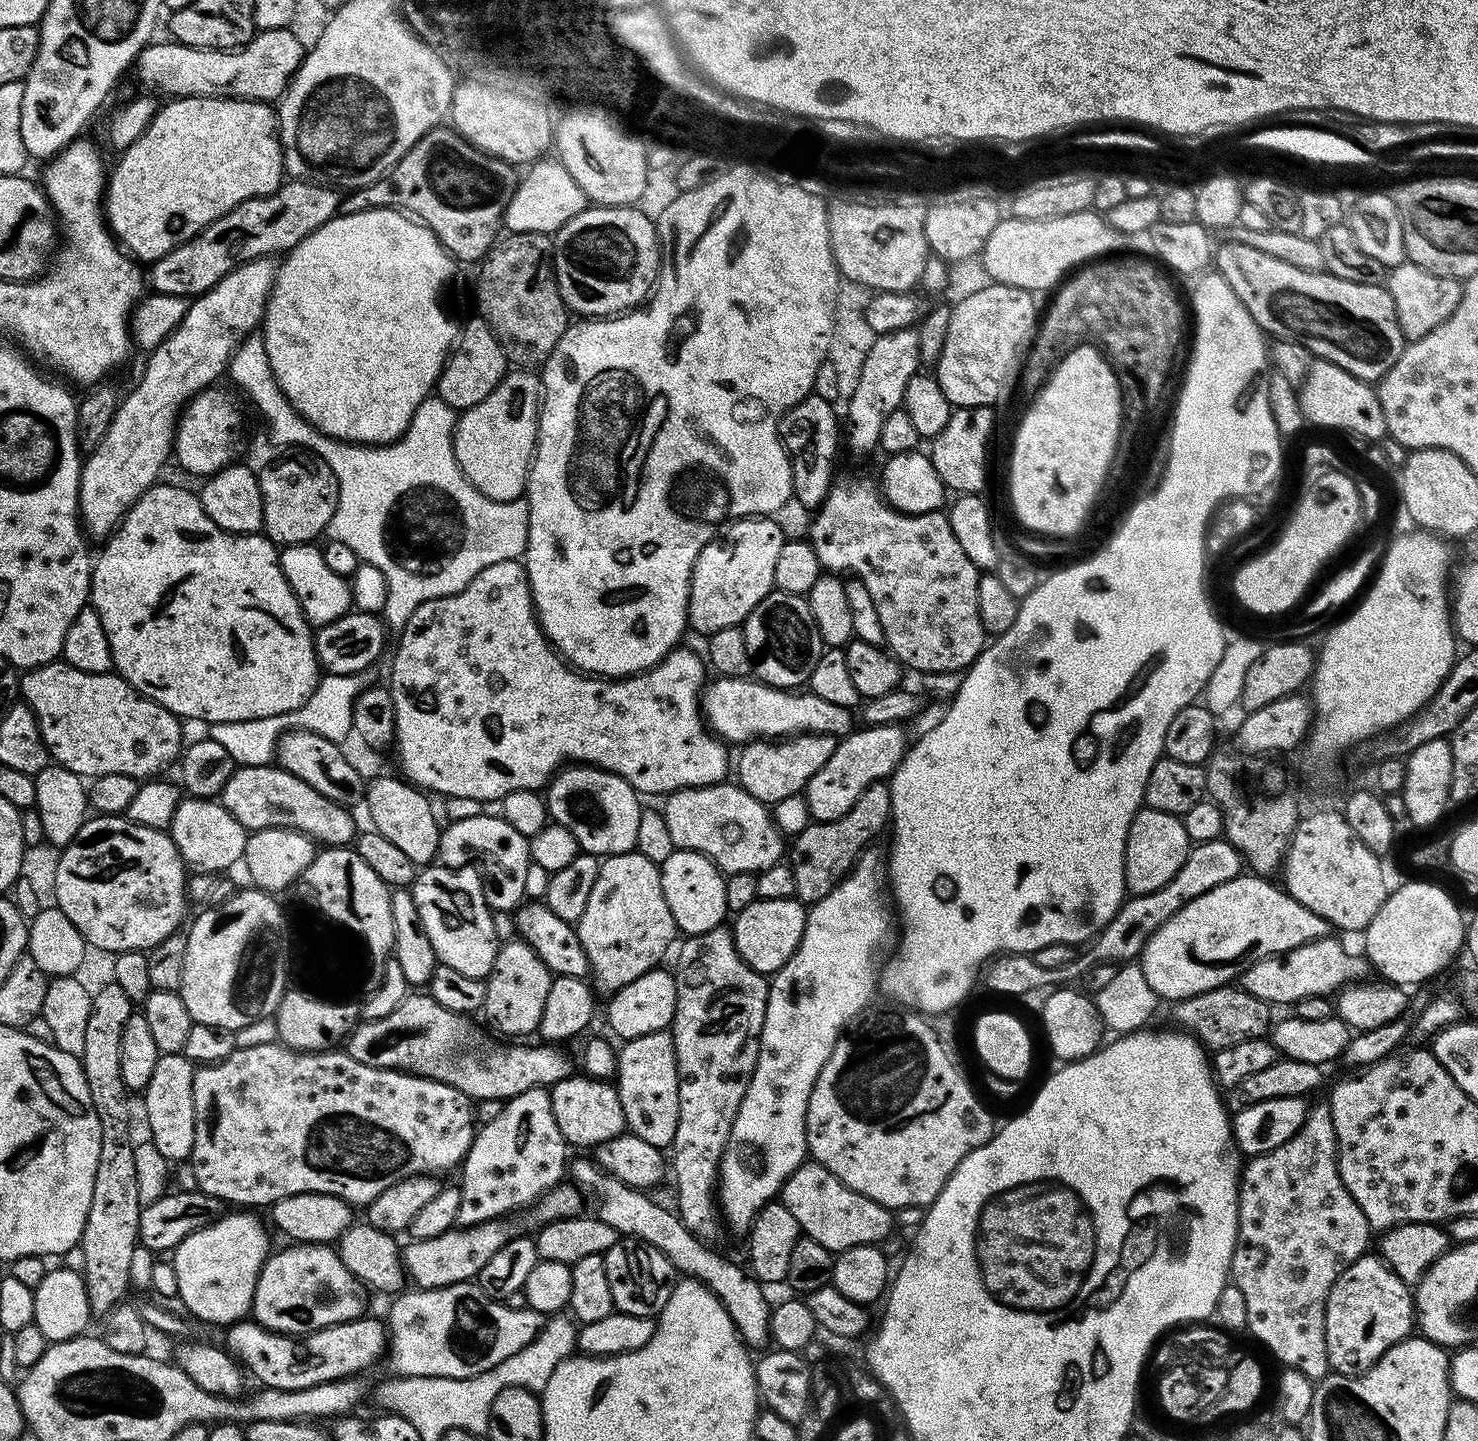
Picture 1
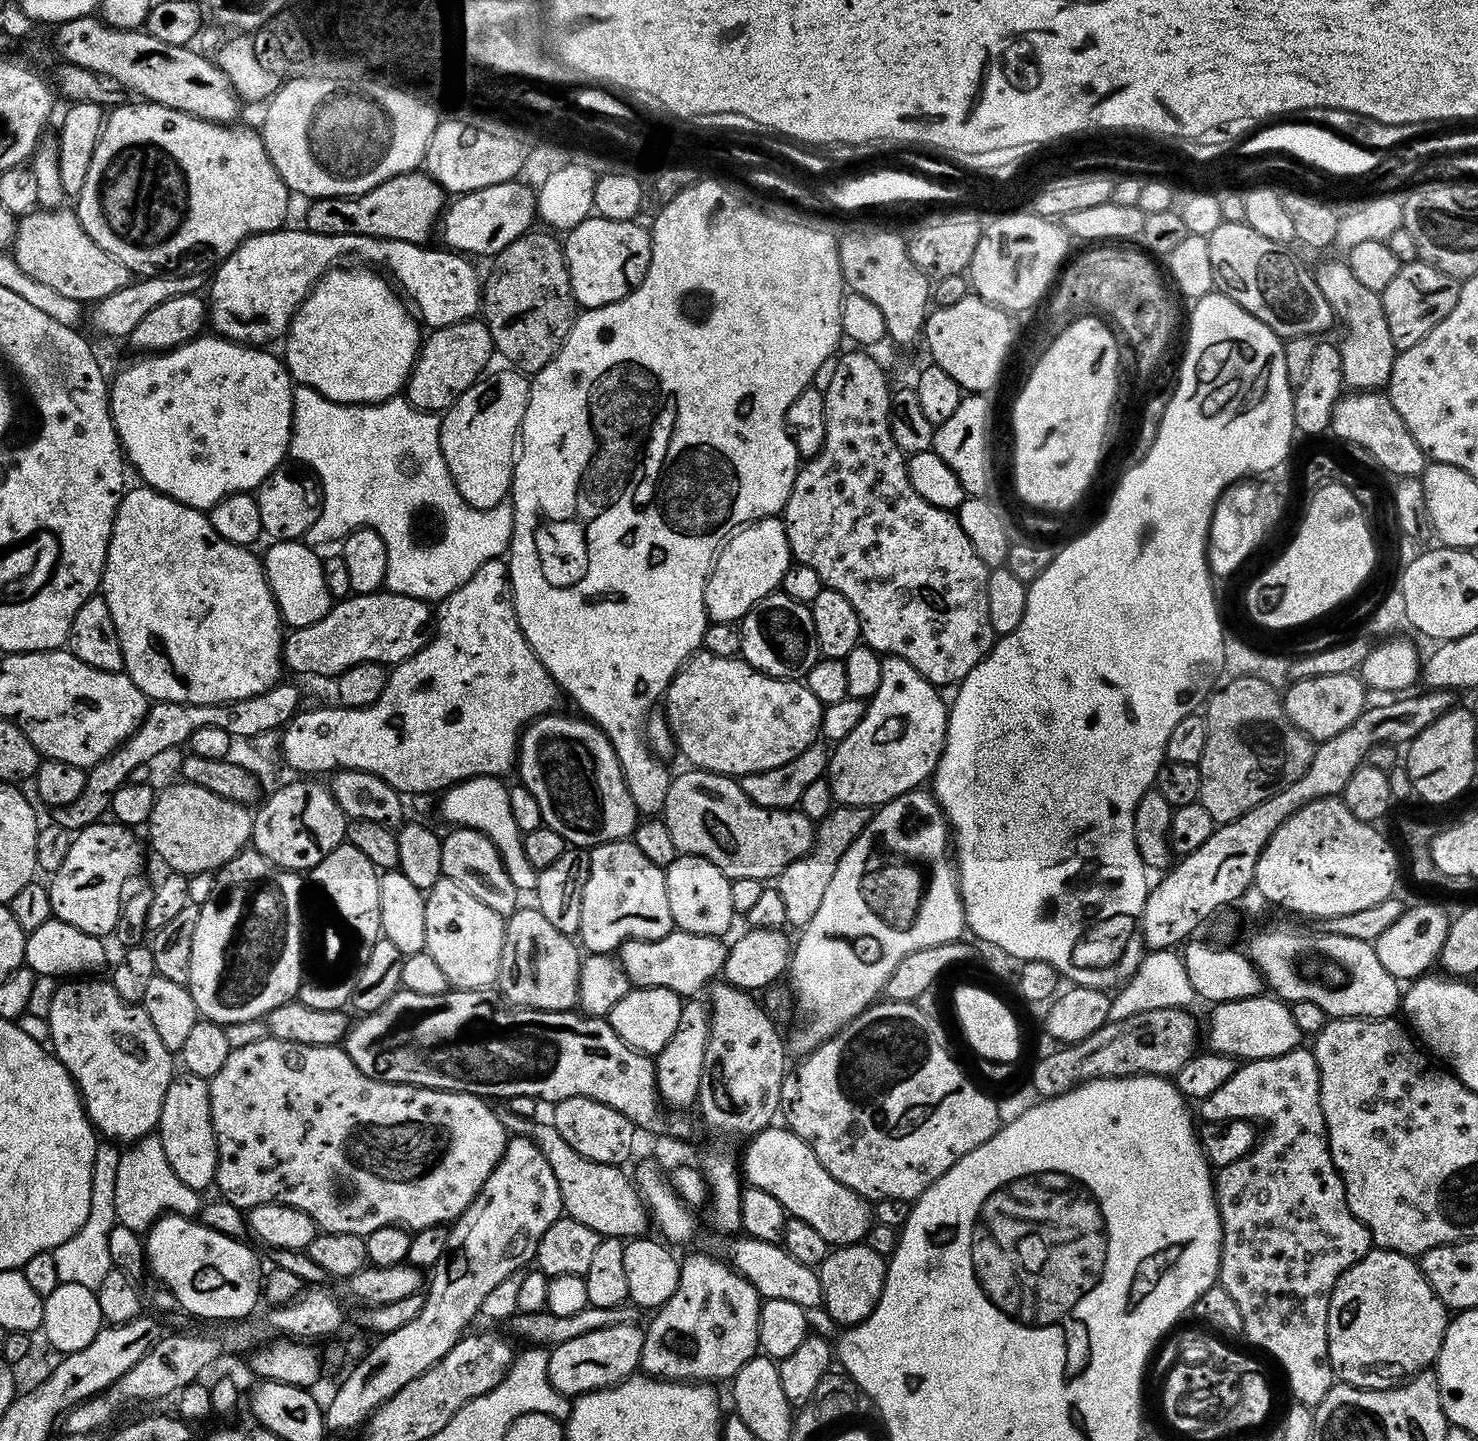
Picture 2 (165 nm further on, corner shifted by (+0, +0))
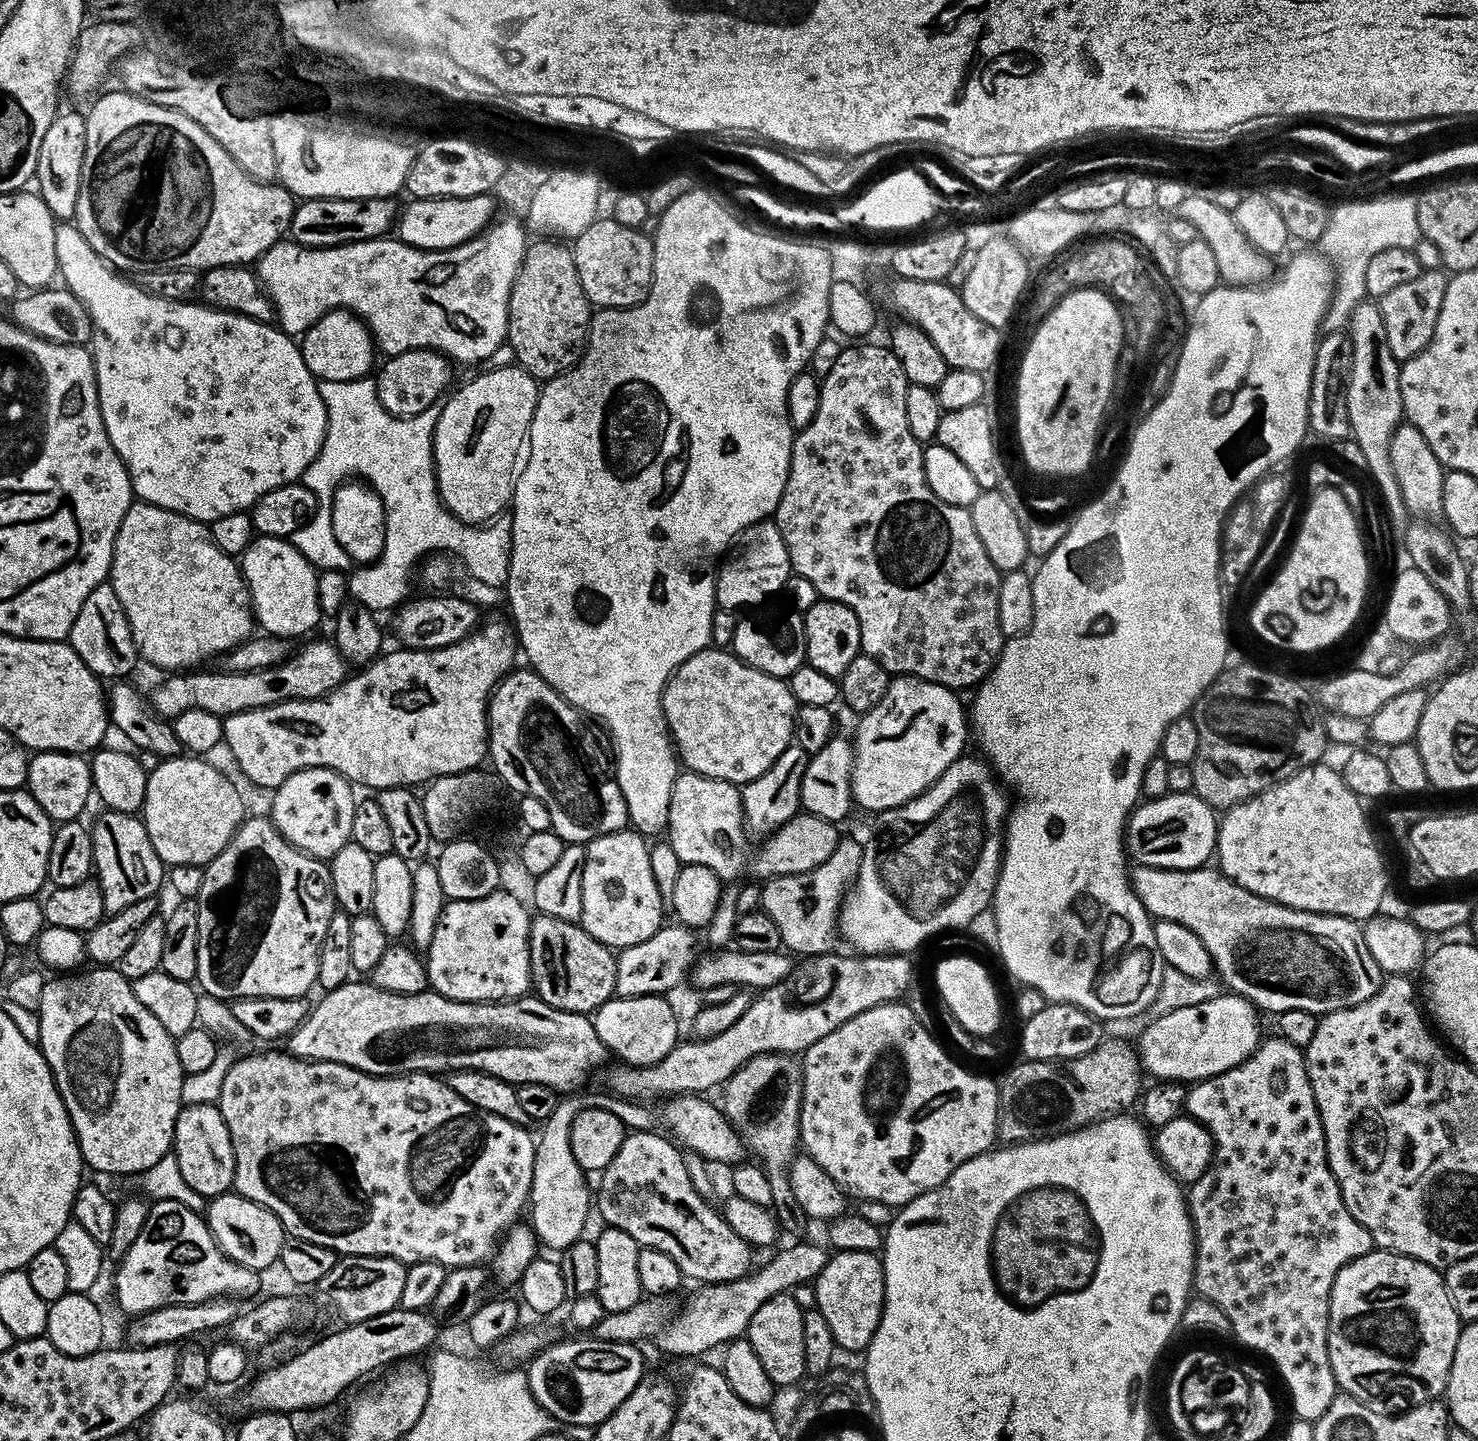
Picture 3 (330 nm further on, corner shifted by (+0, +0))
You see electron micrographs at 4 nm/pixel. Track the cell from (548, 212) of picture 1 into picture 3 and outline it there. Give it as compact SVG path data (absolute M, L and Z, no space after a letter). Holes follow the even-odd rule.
M488 194L466 198L442 198L441 200L412 198L407 202L409 204L405 208L403 205L398 212L398 238L411 248L423 248L430 252L440 252L443 248L453 248L468 240L473 240L493 223L497 215L496 208L498 208L497 201Z

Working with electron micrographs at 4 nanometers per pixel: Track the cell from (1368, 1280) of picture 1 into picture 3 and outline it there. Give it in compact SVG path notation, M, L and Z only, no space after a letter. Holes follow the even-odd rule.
M1373 1250L1362 1258L1352 1260L1334 1278L1334 1286L1330 1290L1330 1306L1328 1307L1328 1353L1330 1366L1334 1370L1336 1387L1341 1393L1347 1394L1356 1400L1371 1401L1371 1396L1396 1396L1401 1392L1412 1399L1413 1405L1436 1402L1445 1395L1450 1378L1451 1363L1454 1361L1454 1352L1457 1349L1462 1321L1454 1302L1450 1298L1448 1288L1444 1284L1441 1269L1432 1268L1426 1262L1418 1262L1409 1256L1400 1256L1397 1252Z

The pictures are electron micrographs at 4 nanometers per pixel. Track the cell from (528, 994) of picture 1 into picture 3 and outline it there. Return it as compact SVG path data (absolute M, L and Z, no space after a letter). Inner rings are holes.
M533 915L530 920L530 966L532 988L542 1002L567 1012L595 1013L613 999L616 990L617 953L598 938L586 934L579 923Z

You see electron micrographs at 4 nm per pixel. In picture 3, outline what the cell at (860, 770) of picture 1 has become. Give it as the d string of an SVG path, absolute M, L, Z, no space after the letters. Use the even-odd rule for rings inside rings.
M896 676L889 679L886 695L883 696L882 702L878 702L878 706L874 706L874 710L863 713L859 717L860 725L856 728L856 736L854 735L854 766L852 767L852 798L857 809L865 808L871 814L879 814L902 806L906 802L910 802L915 796L921 796L924 791L934 783L934 781L942 775L954 761L965 751L964 743L970 740L970 720L966 715L966 708L959 704L953 689L935 684L929 680L923 680L917 676Z

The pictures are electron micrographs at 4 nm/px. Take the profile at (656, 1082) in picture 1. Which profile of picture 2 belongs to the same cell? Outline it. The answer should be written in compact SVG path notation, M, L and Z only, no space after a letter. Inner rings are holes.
M685 999L682 1003L682 1018L678 1022L674 1038L666 1042L661 1052L655 1053L656 1091L665 1105L668 1103L670 1107L676 1108L672 1110L688 1110L684 1108L696 1104L696 1095L702 1082L702 1066L706 1058L709 1011L709 1005L703 999Z

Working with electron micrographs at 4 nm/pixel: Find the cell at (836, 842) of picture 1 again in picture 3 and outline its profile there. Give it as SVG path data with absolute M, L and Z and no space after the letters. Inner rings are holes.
M842 838L838 846L834 846L834 854L830 854L822 866L814 866L814 870L806 870L802 874L774 876L763 881L759 907L768 915L770 922L778 926L781 945L789 953L811 958L833 951L832 943L838 940L840 906L863 857L864 844L861 841Z

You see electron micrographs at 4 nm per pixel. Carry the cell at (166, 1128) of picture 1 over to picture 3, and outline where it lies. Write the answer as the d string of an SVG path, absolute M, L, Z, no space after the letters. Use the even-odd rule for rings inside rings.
M184 1104L181 1107L172 1139L172 1152L178 1158L178 1166L182 1170L182 1178L202 1198L222 1196L232 1188L234 1182L234 1146L230 1142L230 1130L226 1130L226 1122L222 1118L216 1104Z

